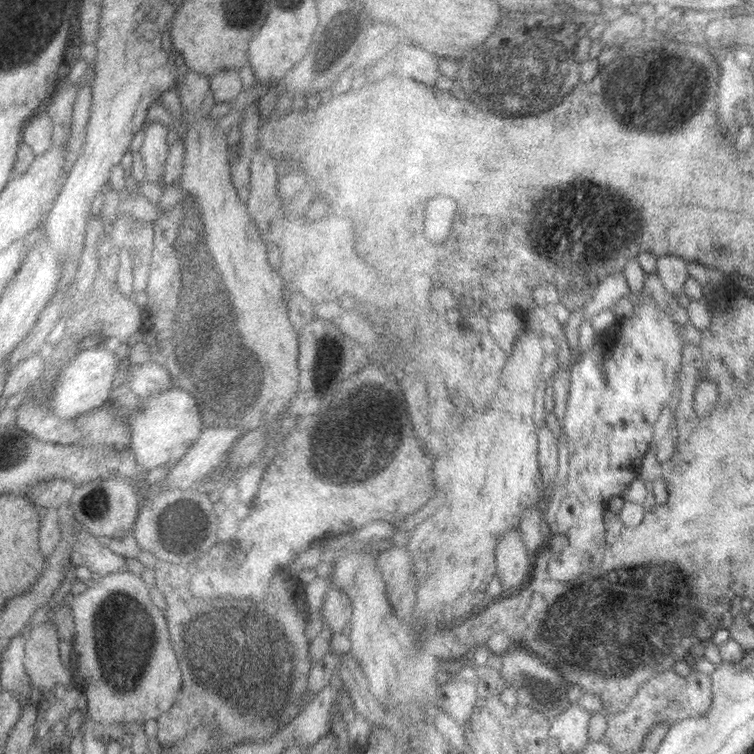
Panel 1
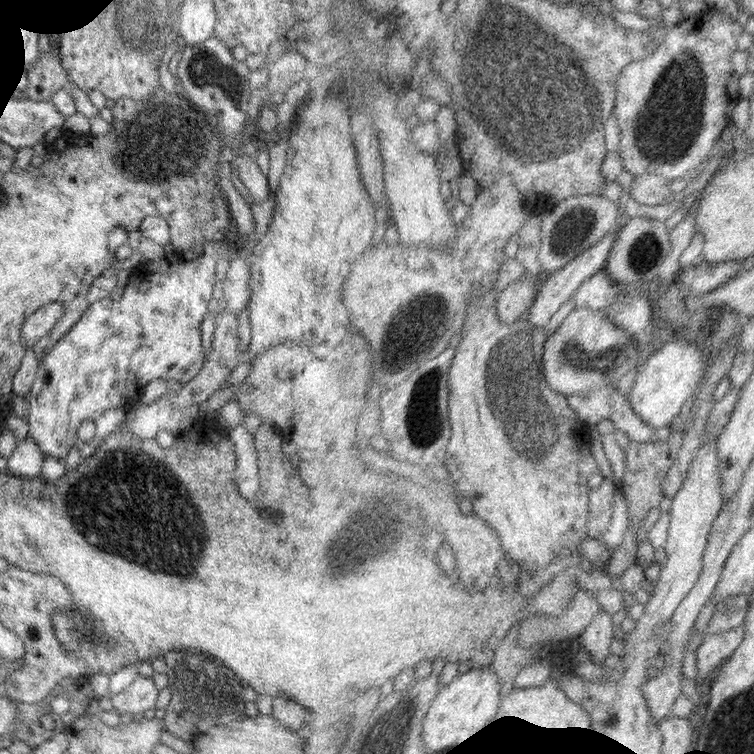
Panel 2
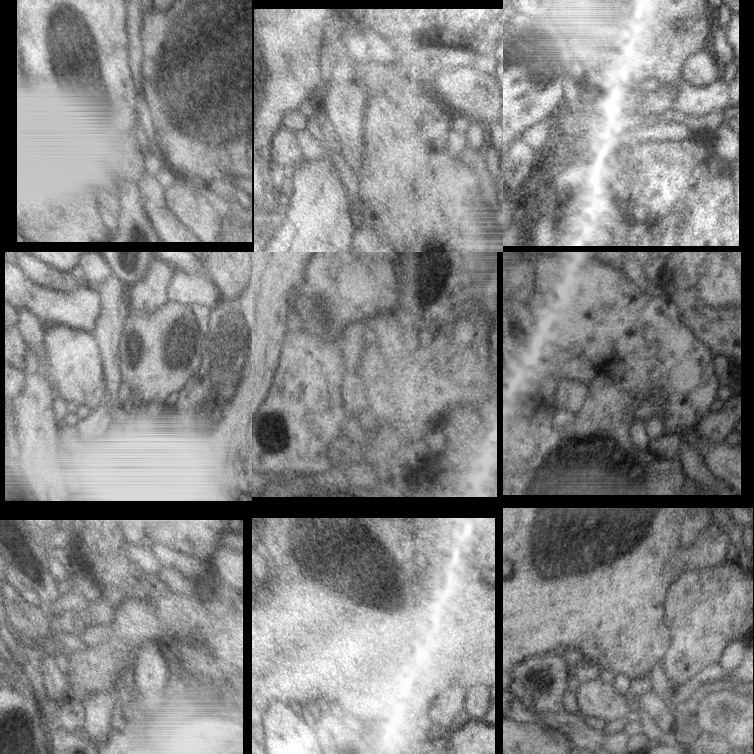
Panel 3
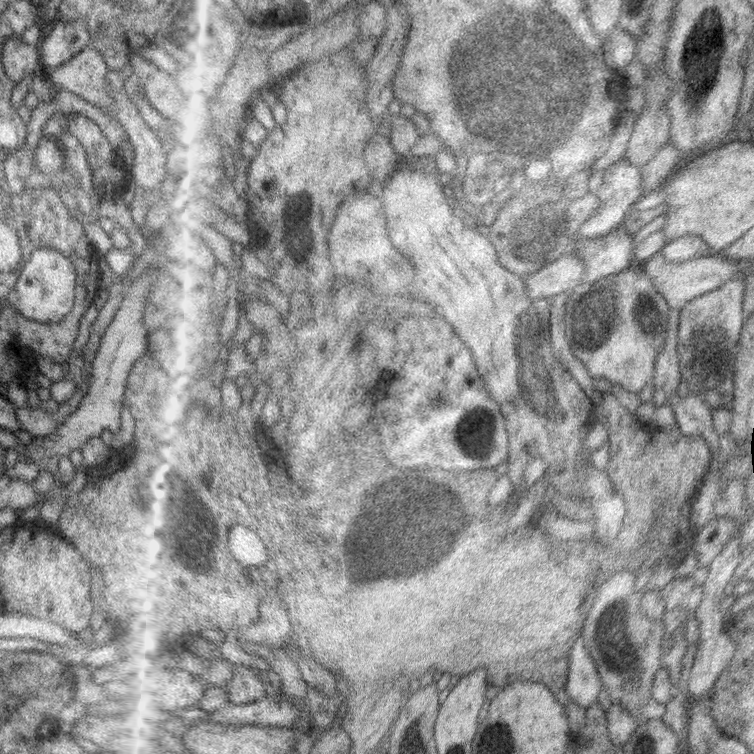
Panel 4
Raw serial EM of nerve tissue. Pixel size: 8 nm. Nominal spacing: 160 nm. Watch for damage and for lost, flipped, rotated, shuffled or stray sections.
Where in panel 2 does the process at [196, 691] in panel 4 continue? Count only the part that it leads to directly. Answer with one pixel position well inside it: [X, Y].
[140, 696]

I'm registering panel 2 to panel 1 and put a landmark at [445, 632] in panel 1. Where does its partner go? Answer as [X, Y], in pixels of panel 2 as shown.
[306, 132]

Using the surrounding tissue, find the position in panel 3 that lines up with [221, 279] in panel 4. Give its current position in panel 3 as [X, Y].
[510, 293]

